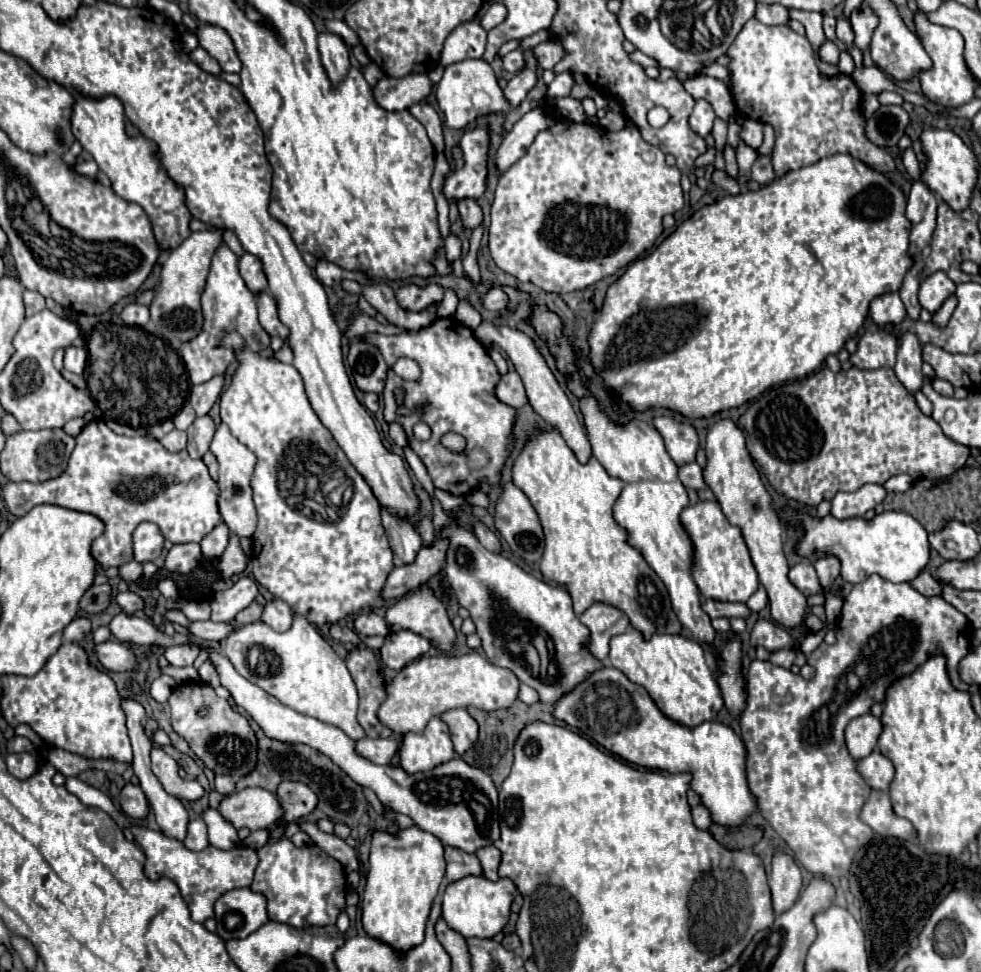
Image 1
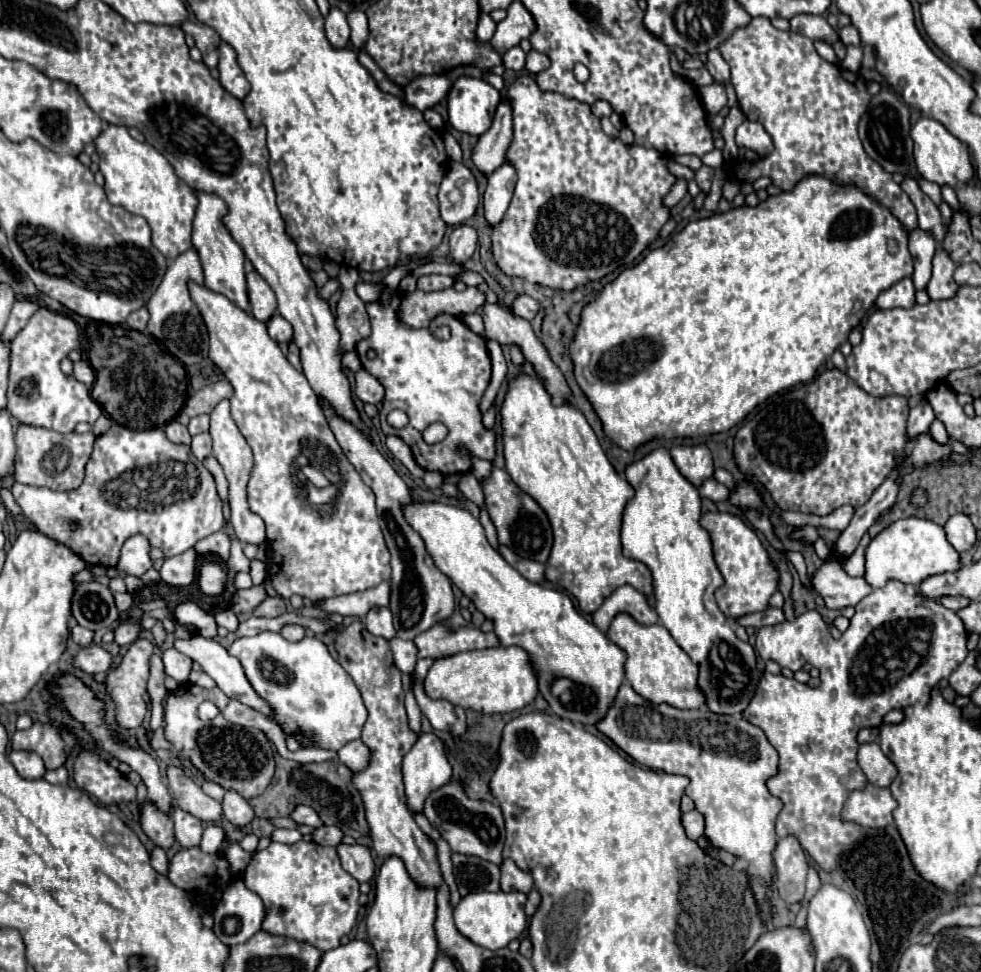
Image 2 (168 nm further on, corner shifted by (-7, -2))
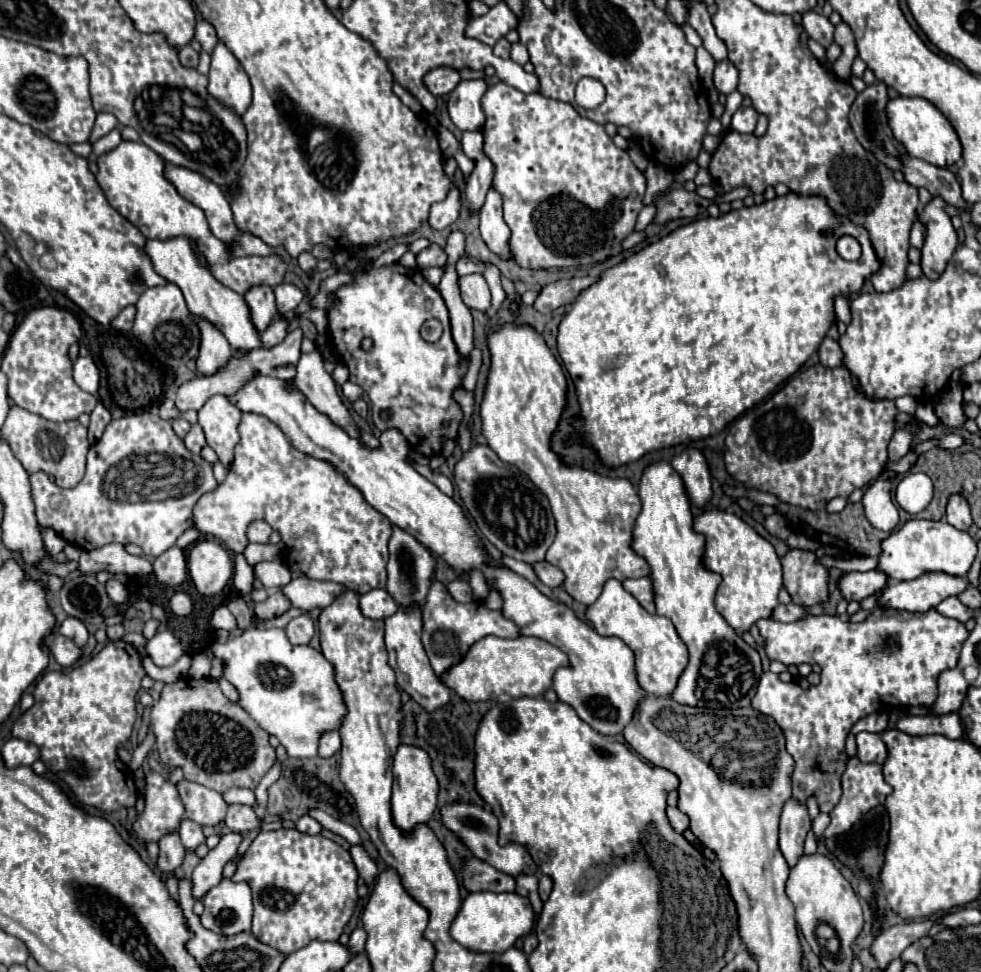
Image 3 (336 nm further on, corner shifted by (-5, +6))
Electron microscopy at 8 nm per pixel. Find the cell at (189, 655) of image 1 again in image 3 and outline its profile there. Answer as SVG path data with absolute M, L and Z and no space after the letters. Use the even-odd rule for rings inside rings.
M161 630L147 642L145 652L155 666L165 668L175 664L183 656L183 644L171 630Z

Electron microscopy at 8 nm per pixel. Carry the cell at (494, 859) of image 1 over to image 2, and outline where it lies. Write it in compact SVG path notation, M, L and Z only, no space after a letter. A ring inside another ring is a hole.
M503 860L501 866L501 890L521 890L521 892L529 892L533 888L533 878L529 872L523 872L515 866L513 860Z

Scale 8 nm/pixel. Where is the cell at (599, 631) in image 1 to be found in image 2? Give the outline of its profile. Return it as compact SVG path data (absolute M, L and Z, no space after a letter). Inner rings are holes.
M621 586L593 614L593 624L601 632L607 634L613 618L621 612L633 616L639 624L655 624L657 622L657 612L647 606L645 596L639 594L637 590L633 590L631 586Z

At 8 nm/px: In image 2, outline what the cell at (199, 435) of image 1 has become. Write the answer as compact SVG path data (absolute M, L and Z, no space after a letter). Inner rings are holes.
M201 432L201 434L193 436L191 450L193 450L197 460L205 460L211 454L211 434L209 432Z

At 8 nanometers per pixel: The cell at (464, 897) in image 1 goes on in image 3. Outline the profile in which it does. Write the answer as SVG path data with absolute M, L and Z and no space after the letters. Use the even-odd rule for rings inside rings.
M473 892L463 900L463 906L451 926L451 936L467 950L481 954L503 954L519 938L527 936L535 924L535 912L527 898L519 894Z

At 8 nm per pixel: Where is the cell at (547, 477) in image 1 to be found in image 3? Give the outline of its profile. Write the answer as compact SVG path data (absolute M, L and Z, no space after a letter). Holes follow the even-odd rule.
M501 324L487 334L491 352L485 396L481 402L481 430L489 448L509 464L523 470L549 498L557 520L557 536L547 550L547 562L565 572L563 588L581 604L593 604L607 578L627 580L649 576L643 556L633 552L633 526L641 500L625 478L607 478L585 468L567 468L551 452L549 440L565 408L567 380L543 336L533 326Z

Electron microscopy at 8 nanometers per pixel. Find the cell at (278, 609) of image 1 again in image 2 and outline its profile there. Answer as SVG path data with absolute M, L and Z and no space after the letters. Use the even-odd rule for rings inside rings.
M287 624L287 626L281 628L281 636L291 640L291 642L297 642L297 640L301 640L305 636L305 628L299 626L299 624Z

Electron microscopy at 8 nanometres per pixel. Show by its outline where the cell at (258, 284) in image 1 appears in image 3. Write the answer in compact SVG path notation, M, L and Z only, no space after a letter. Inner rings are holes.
M251 290L251 294L245 294L243 298L245 304L249 306L253 326L257 328L259 334L263 334L263 330L267 330L273 316L277 314L273 290Z

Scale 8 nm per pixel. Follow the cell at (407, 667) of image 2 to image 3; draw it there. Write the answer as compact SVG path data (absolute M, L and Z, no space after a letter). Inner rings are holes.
M409 604L409 606L399 606L399 610L385 620L385 644L389 652L389 666L393 668L397 676L397 686L407 692L415 702L419 702L425 710L435 710L439 706L447 704L449 698L449 688L435 678L435 672L431 670L429 658L423 650L421 644L421 608L419 604Z

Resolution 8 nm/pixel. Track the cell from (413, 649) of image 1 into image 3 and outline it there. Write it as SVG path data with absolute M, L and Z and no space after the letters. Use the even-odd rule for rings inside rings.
M443 584L429 586L423 606L423 646L431 660L435 676L443 676L451 666L459 664L465 658L465 654L477 640L491 634L499 638L517 638L519 628L511 620L507 620L501 610L485 608L485 602L473 600L469 604L459 604Z

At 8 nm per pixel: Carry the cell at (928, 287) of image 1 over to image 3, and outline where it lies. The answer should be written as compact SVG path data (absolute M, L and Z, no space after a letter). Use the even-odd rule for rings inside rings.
M933 196L929 204L917 210L917 220L925 226L925 242L921 248L921 270L935 280L945 270L957 248L957 232L945 212L945 202Z

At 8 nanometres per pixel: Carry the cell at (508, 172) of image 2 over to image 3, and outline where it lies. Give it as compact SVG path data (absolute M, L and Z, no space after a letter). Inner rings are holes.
M495 190L487 192L483 210L479 214L481 218L481 236L485 240L485 244L489 246L489 250L493 254L497 254L503 260L511 260L511 248L509 248L509 236L511 230L509 226L503 222L503 208L501 208L503 200L499 198L499 194L495 194Z

